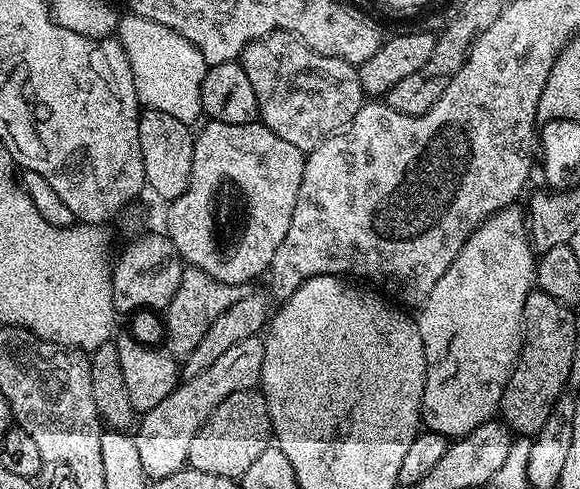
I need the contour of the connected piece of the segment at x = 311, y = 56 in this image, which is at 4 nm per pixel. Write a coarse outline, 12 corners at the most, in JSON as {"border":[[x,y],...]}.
{"border":[[291,30],[240,61],[262,125],[315,150],[364,104],[357,65]]}

